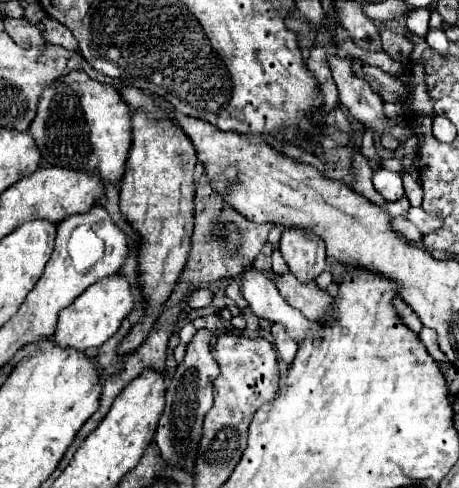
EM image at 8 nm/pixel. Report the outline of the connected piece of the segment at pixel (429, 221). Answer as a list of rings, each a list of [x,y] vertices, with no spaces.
[[[410,207],[406,217],[422,231],[422,233],[428,233],[428,231],[434,231],[436,225],[440,225],[440,219],[436,215],[428,215],[422,207]]]

